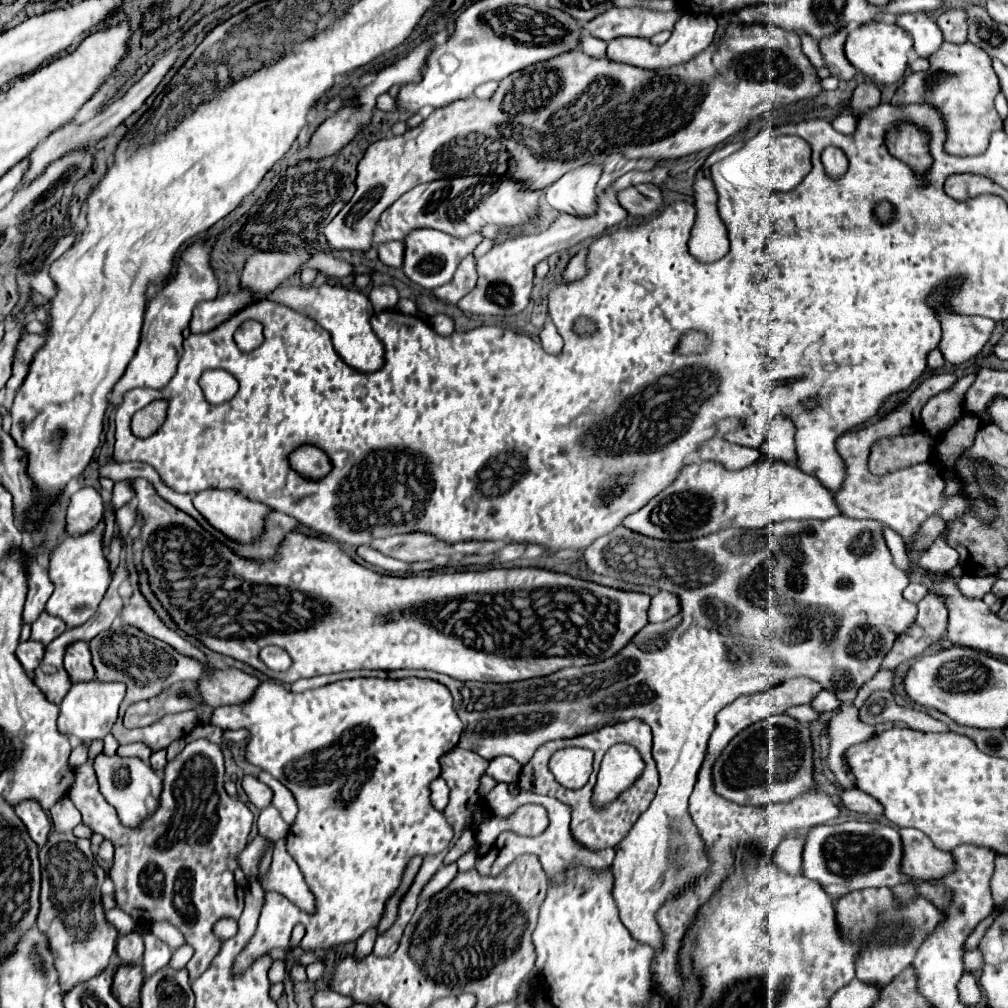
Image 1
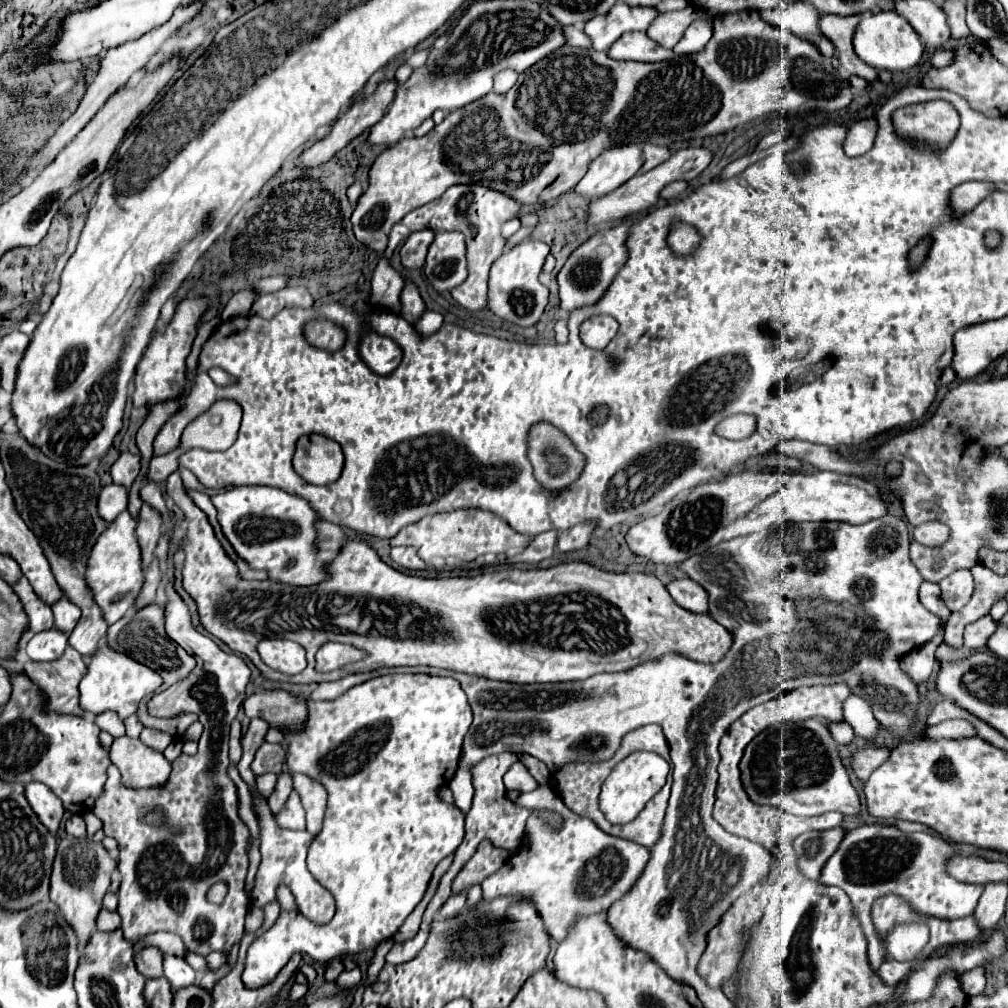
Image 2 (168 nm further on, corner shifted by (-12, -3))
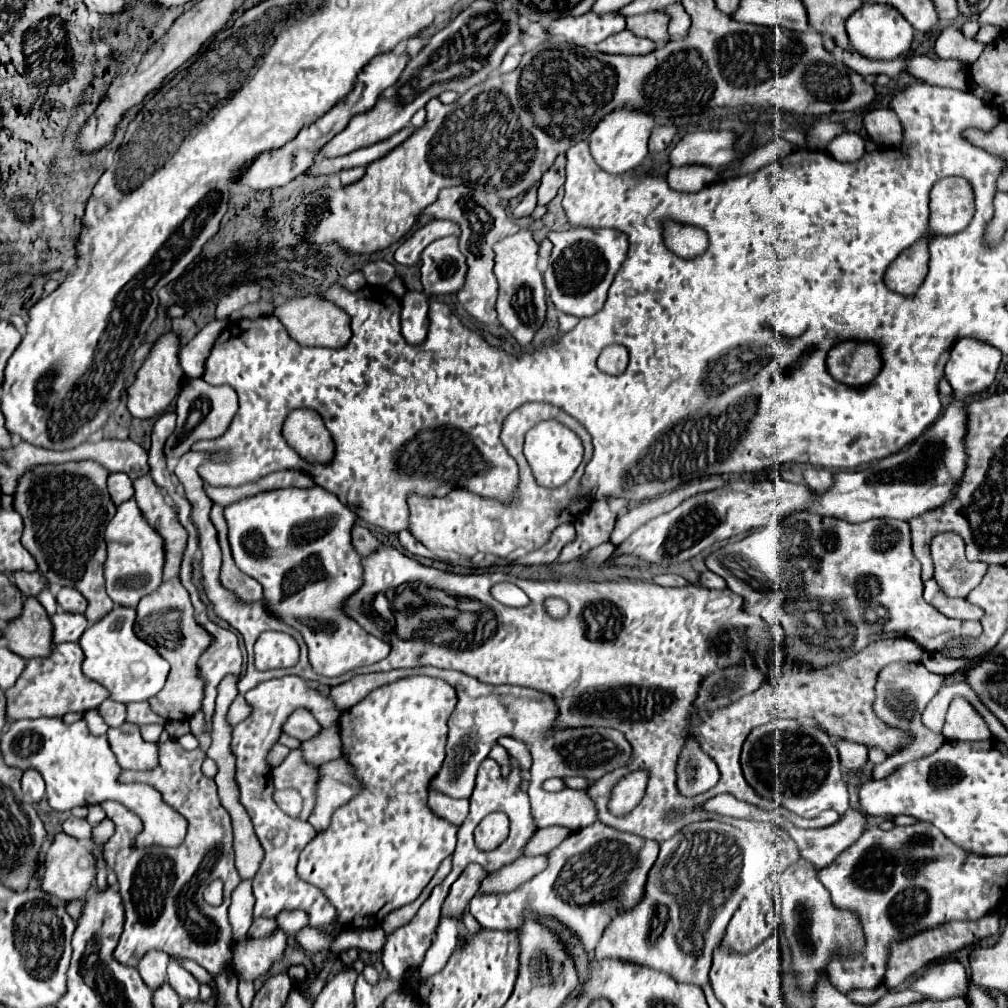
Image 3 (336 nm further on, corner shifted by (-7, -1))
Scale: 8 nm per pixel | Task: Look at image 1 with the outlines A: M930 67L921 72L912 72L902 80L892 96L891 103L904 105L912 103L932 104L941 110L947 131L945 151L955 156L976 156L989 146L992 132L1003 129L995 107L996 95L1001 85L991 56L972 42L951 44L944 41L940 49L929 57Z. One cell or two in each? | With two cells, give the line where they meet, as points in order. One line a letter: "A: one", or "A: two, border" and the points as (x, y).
A: one

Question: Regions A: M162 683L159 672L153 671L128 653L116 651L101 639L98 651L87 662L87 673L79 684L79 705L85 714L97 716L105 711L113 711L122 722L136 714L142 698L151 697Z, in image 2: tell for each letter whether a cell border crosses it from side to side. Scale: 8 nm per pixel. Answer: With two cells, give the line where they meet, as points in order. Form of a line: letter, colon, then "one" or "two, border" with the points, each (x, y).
A: one

